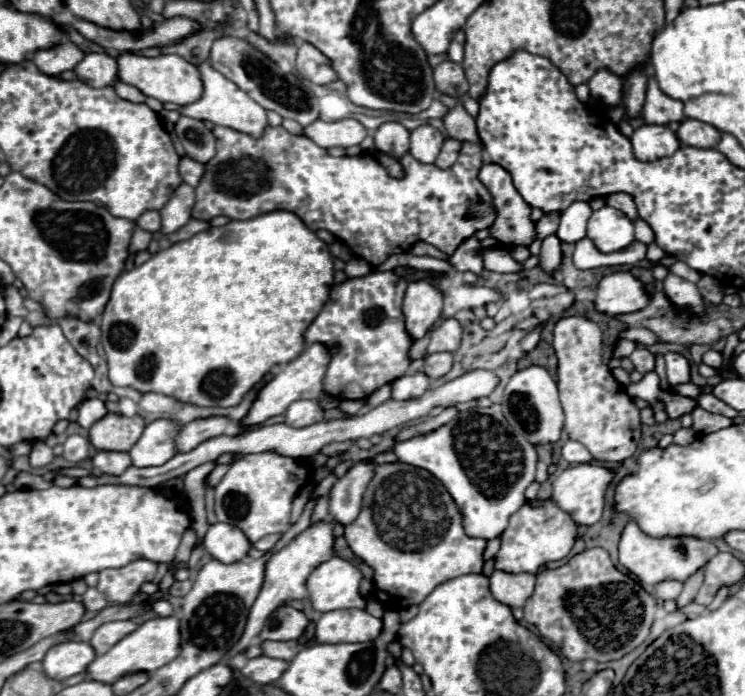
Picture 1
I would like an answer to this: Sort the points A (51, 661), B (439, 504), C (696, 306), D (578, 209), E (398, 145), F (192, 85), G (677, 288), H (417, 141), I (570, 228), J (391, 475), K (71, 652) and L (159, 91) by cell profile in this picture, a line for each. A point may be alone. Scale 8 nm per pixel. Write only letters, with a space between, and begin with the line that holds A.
A K
B J
C G
D I
E
F L
H

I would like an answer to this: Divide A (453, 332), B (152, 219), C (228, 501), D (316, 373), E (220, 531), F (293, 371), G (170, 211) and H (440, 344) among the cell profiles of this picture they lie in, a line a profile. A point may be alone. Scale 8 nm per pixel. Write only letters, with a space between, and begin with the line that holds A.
A H
B
C
D F
E
G

